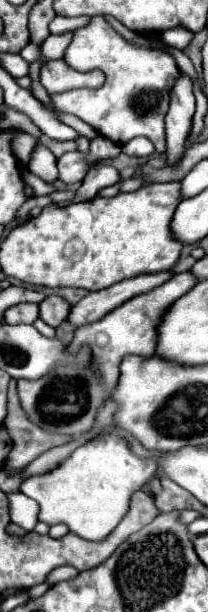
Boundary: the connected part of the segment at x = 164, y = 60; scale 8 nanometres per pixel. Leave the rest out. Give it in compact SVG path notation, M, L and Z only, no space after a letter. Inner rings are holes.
M94 16L86 26L74 30L72 42L64 54L64 62L78 72L100 68L106 74L106 82L96 90L78 88L54 94L52 102L60 112L78 116L100 136L116 144L126 144L136 136L146 136L156 146L156 152L166 152L164 116L168 112L170 90L180 76L180 70L170 54L132 46L102 16Z

